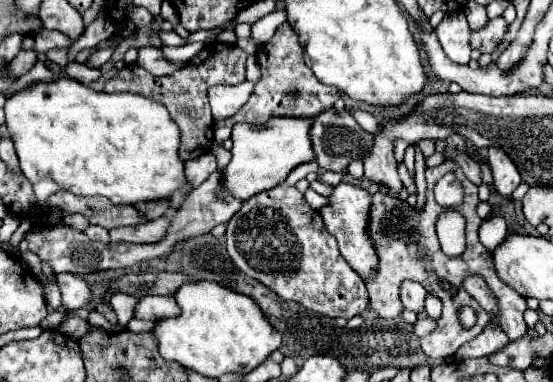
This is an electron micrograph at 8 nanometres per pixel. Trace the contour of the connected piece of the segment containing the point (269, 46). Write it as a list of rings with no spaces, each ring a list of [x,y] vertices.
[[[289,23],[279,25],[273,39],[257,49],[257,63],[261,67],[261,81],[255,85],[255,91],[251,93],[249,101],[233,115],[219,123],[215,123],[215,141],[221,143],[223,139],[231,137],[231,127],[239,121],[243,123],[265,123],[271,117],[317,117],[325,109],[331,109],[333,103],[341,97],[337,87],[323,85],[317,81],[313,71],[303,61],[303,49],[297,41],[295,31]]]

